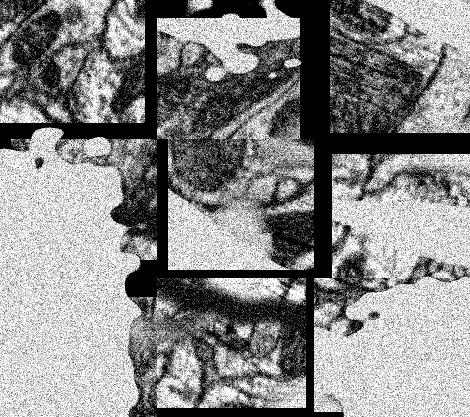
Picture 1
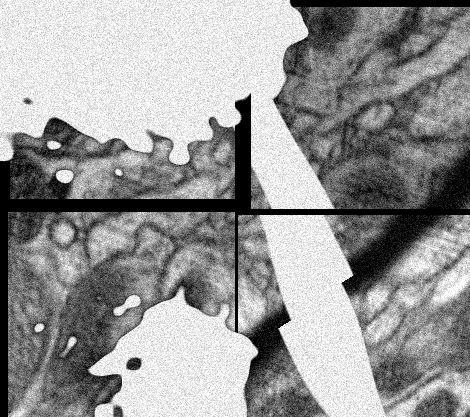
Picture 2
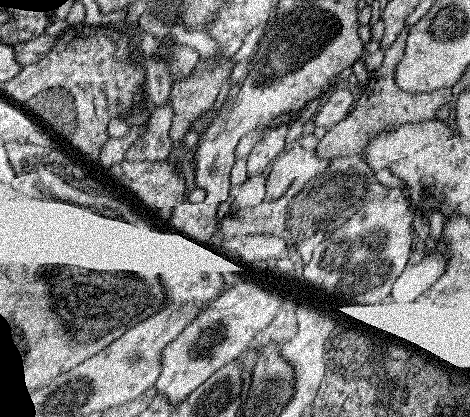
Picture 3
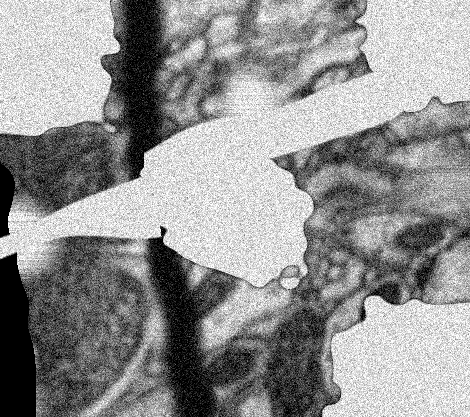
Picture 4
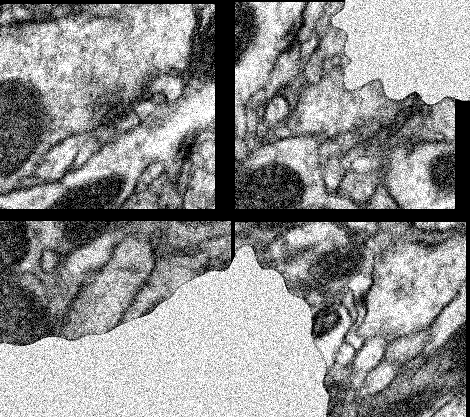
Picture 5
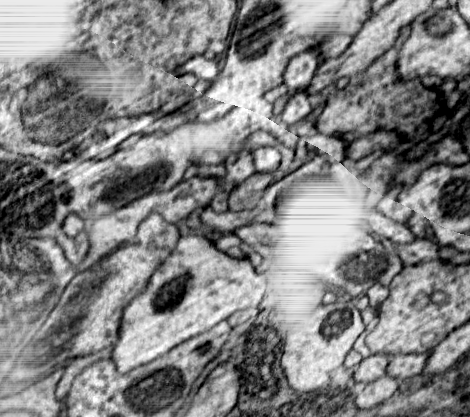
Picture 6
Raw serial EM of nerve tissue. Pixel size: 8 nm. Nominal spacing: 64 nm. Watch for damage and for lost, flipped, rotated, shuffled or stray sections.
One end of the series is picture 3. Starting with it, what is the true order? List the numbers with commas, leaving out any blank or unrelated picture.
3, 1, 5, 6, 2, 4

